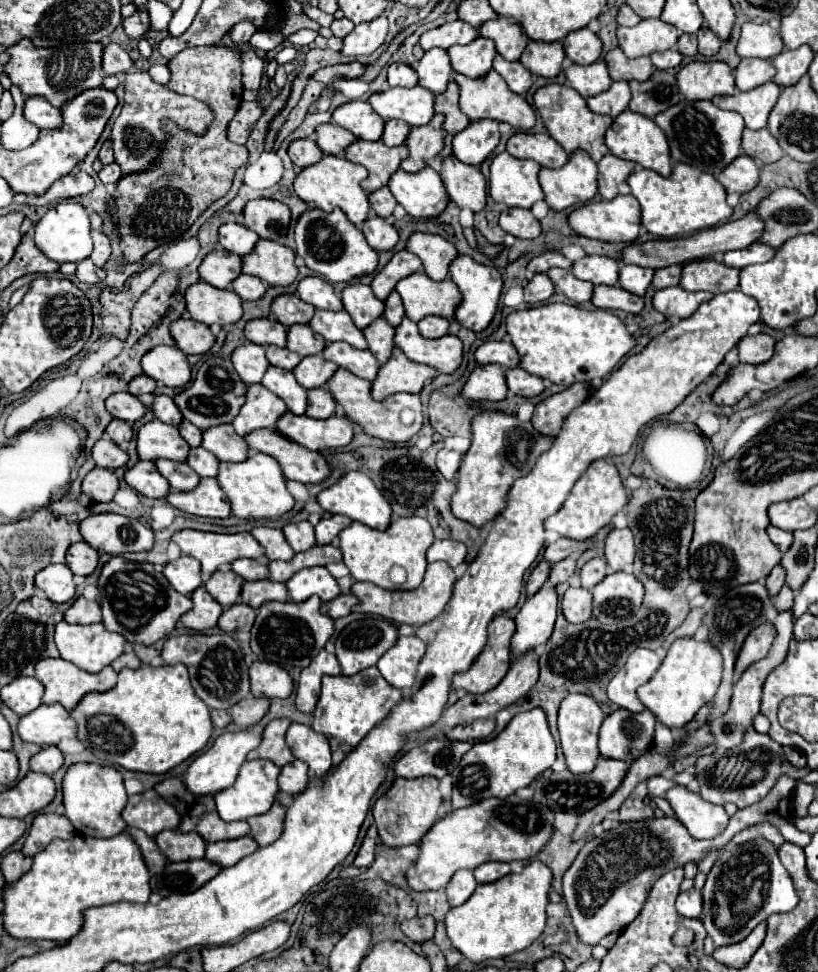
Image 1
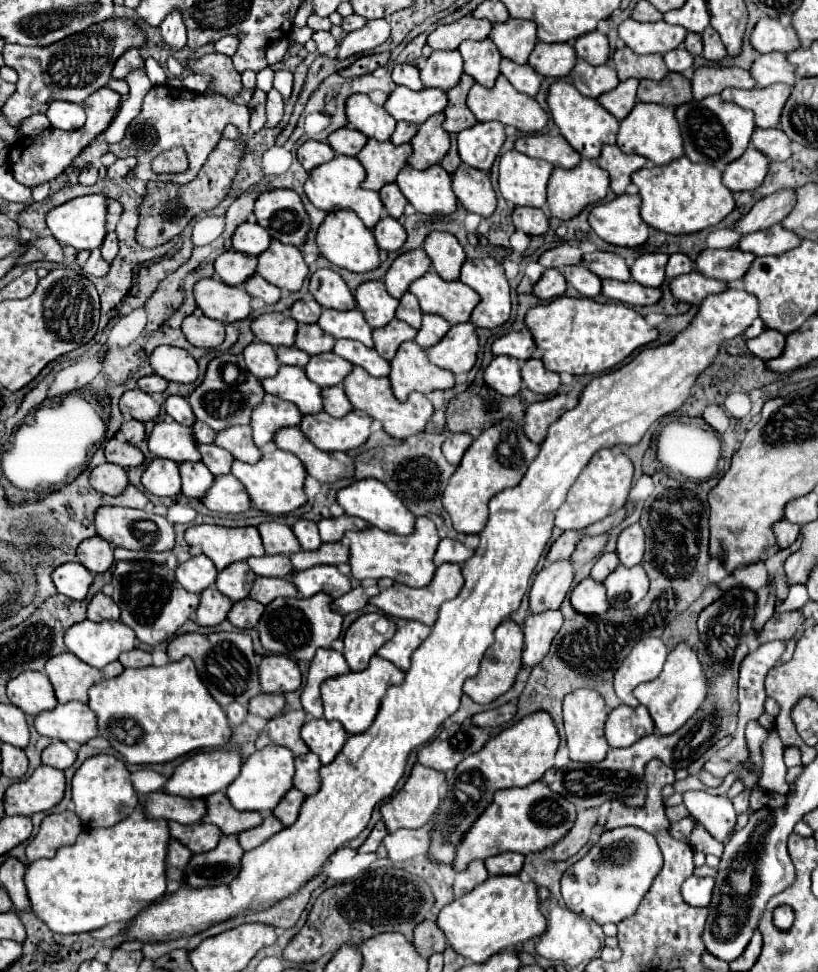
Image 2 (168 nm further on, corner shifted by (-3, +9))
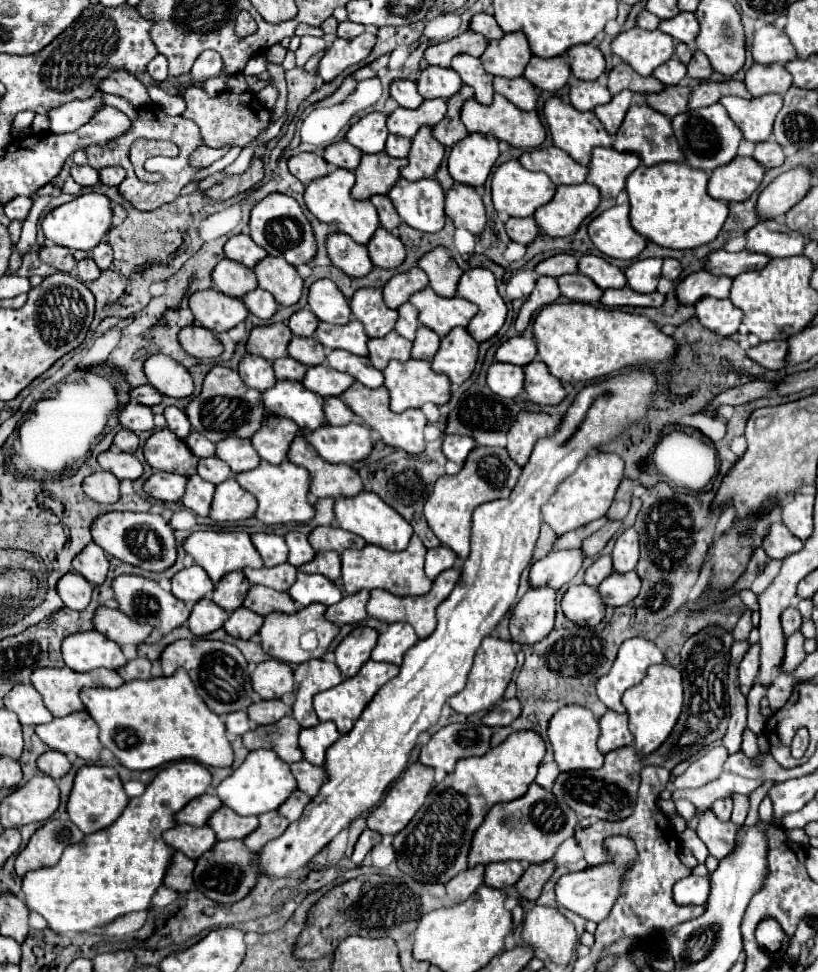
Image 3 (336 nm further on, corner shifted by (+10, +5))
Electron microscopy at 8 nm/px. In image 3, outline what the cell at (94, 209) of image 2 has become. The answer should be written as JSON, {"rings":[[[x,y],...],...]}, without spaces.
{"rings":[[[84,193],[70,203],[64,203],[56,209],[52,209],[44,219],[42,219],[42,231],[48,241],[68,247],[68,249],[82,249],[90,251],[94,249],[100,241],[102,235],[110,229],[110,219],[112,219],[112,209],[110,201],[102,193]]]}

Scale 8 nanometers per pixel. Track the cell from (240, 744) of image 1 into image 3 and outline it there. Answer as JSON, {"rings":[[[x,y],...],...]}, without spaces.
{"rings":[[[176,761],[164,767],[140,797],[130,799],[122,815],[106,831],[100,833],[100,839],[96,843],[92,841],[92,837],[84,839],[78,845],[66,847],[62,859],[50,869],[36,869],[26,873],[26,877],[22,879],[22,893],[26,907],[30,911],[40,913],[48,921],[48,927],[54,933],[88,933],[110,925],[114,919],[126,913],[146,911],[150,907],[150,899],[154,891],[162,885],[164,873],[172,859],[172,849],[162,841],[162,833],[174,827],[174,819],[172,819],[174,813],[180,811],[190,799],[206,793],[210,785],[212,785],[212,773],[202,763]]]}

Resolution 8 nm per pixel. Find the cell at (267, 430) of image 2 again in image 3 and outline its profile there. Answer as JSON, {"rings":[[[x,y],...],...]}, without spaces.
{"rings":[[[266,417],[262,421],[262,429],[250,437],[250,443],[254,445],[254,451],[268,463],[282,463],[286,459],[286,451],[294,435],[298,433],[298,425],[290,421],[288,417]]]}

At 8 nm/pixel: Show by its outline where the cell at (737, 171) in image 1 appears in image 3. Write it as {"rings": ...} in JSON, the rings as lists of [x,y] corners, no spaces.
{"rings":[[[734,157],[730,163],[714,169],[708,181],[708,193],[720,201],[746,201],[760,185],[764,167],[752,157]]]}

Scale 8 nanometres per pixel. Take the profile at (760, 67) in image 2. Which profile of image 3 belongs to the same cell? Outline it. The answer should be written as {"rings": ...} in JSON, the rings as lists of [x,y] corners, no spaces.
{"rings":[[[754,63],[746,71],[746,87],[752,97],[760,97],[766,93],[780,93],[784,95],[792,87],[792,77],[784,69],[784,65],[774,63],[774,65],[760,65]]]}

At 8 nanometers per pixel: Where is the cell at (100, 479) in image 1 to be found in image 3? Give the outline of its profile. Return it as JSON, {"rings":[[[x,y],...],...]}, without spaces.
{"rings":[[[96,471],[84,479],[82,489],[90,499],[94,499],[98,503],[116,503],[120,497],[118,485],[120,485],[120,481],[112,473]]]}

